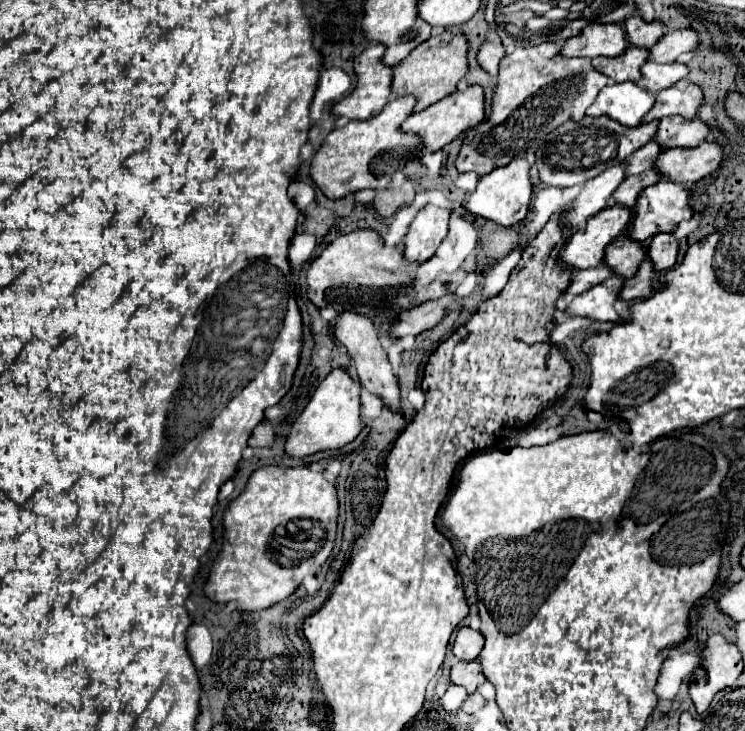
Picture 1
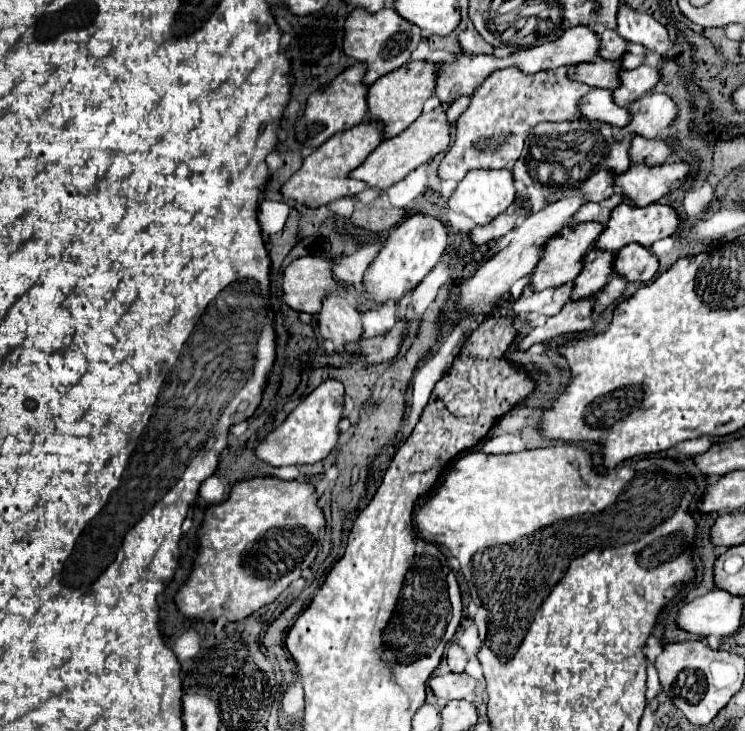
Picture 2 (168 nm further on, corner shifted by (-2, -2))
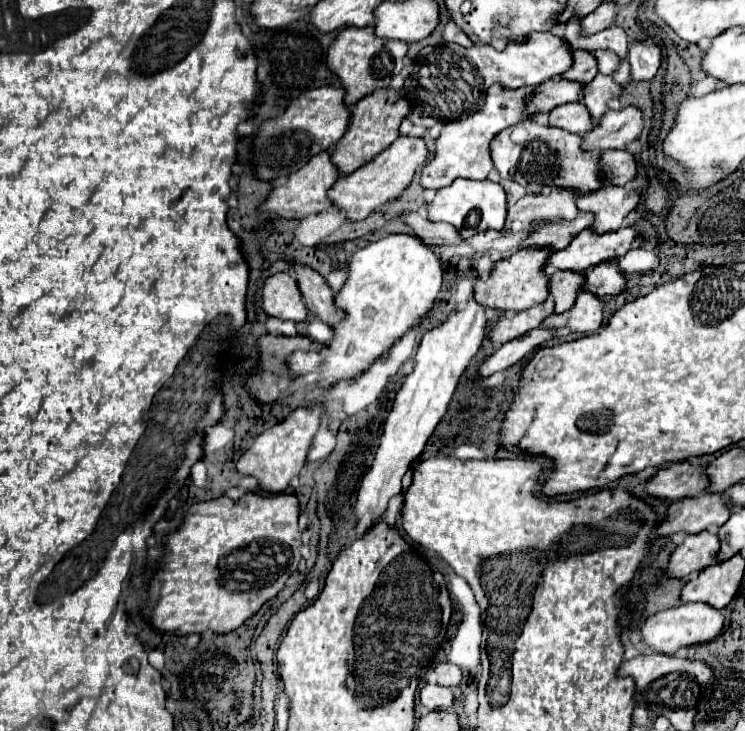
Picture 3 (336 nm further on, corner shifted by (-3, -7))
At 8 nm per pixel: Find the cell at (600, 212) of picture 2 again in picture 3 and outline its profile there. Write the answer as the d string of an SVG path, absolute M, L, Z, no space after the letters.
M582 212L572 222L558 222L558 224L538 222L534 234L522 246L538 246L538 248L550 246L552 250L564 250L568 246L570 238L574 238L574 234L588 228L590 222L594 222L594 218L590 218L590 214L586 214L586 212Z

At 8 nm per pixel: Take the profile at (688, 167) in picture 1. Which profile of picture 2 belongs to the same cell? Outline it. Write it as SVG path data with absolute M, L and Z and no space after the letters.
M687 163L671 165L631 165L625 173L615 177L613 185L617 191L629 199L629 205L645 207L661 199L663 195L679 189L689 177L691 167Z

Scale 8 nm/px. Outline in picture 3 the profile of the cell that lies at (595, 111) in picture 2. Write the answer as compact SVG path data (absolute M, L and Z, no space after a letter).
M584 102L556 106L554 110L550 110L548 124L576 134L586 134L586 130L594 130L594 126L598 126L598 122L594 122L594 118L590 116L590 110L586 110Z

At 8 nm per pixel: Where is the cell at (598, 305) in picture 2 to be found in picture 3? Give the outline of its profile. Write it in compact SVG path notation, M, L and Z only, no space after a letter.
M578 294L576 304L564 312L552 318L552 324L558 326L568 326L576 332L584 332L584 334L592 334L598 330L598 326L602 324L602 312L604 312L604 300L602 298L594 298L594 294Z

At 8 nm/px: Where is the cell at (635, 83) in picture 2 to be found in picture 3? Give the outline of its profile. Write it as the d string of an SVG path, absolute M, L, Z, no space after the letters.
M596 74L596 78L590 84L586 84L582 102L586 102L586 108L594 118L600 118L604 112L610 110L608 102L612 98L620 98L620 94L622 94L622 86L614 82L612 76Z

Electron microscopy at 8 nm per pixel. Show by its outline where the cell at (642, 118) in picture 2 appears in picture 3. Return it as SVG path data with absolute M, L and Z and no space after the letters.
M626 106L622 110L606 112L598 128L584 134L584 150L610 150L626 148L630 142L638 140L644 130L644 112L638 106Z

